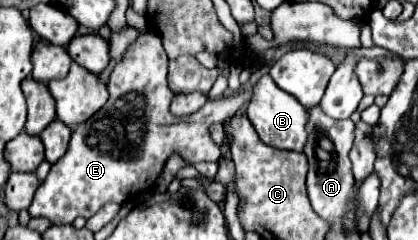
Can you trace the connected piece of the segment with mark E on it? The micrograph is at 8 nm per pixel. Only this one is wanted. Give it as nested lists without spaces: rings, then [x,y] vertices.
[[[154,32],[140,34],[110,74],[110,98],[104,108],[74,130],[70,150],[50,168],[46,180],[38,186],[28,208],[32,218],[44,216],[52,224],[72,224],[78,216],[94,216],[98,208],[108,202],[124,204],[134,194],[155,185],[156,178],[162,174],[174,152],[190,164],[220,160],[220,148],[210,138],[208,128],[214,122],[224,122],[228,116],[234,116],[242,104],[250,102],[252,92],[240,90],[228,98],[208,100],[204,108],[192,116],[178,118],[170,112],[174,92],[166,84],[166,72],[168,56],[162,48],[160,36]]]

